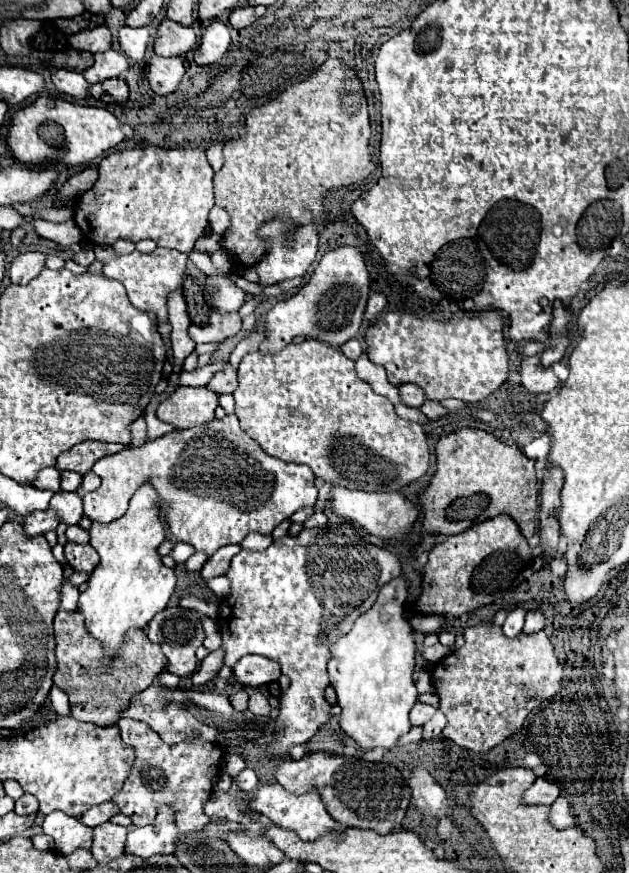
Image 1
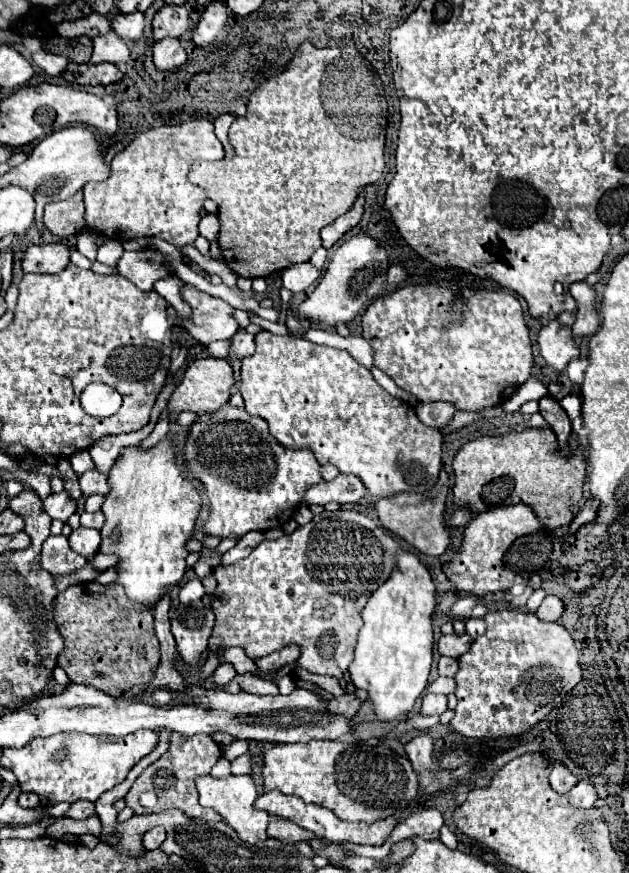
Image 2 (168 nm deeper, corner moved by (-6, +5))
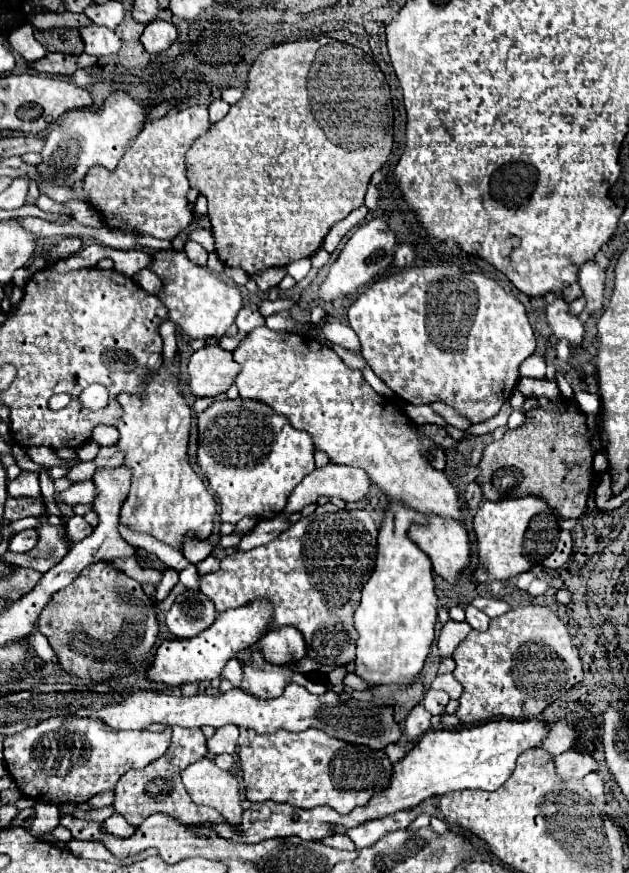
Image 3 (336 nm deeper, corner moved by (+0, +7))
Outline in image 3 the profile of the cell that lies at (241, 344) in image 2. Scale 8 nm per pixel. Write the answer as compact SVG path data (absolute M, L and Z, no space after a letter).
M249 304L249 306L241 308L241 312L237 314L235 324L237 324L237 328L241 332L253 332L255 328L259 328L259 326L265 324L265 318L259 314L257 304Z

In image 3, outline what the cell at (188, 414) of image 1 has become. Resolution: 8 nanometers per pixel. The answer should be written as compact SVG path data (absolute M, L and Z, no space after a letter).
M203 346L189 358L189 390L195 398L217 398L231 388L237 370L231 352L219 346Z

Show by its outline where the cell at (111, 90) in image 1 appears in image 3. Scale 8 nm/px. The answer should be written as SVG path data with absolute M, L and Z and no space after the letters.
M47 54L45 60L41 62L33 62L31 66L41 72L41 74L59 74L59 76L69 76L79 68L93 68L97 64L95 56L89 54L79 54L79 56L71 56L71 54Z

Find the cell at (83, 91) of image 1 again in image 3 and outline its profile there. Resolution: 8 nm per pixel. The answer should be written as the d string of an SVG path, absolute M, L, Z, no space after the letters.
M29 24L17 28L11 32L9 36L9 44L27 60L27 62L37 62L41 58L45 58L45 48L35 40L33 36L33 28Z

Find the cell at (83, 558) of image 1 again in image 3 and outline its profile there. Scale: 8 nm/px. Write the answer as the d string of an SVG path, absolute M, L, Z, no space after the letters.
M73 516L71 520L67 520L67 526L65 526L65 536L71 544L87 538L89 534L93 532L93 526L89 526L81 516Z

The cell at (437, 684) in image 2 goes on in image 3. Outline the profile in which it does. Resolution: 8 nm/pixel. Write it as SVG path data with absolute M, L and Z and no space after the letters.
M445 674L445 676L437 676L431 682L433 690L443 690L449 694L449 698L459 698L463 692L463 686L453 678L453 674Z

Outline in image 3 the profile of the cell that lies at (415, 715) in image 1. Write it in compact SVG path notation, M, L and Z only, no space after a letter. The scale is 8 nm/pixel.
M429 690L425 694L425 698L423 698L423 706L431 714L443 714L447 702L449 702L449 696L445 692L441 692L441 690Z

